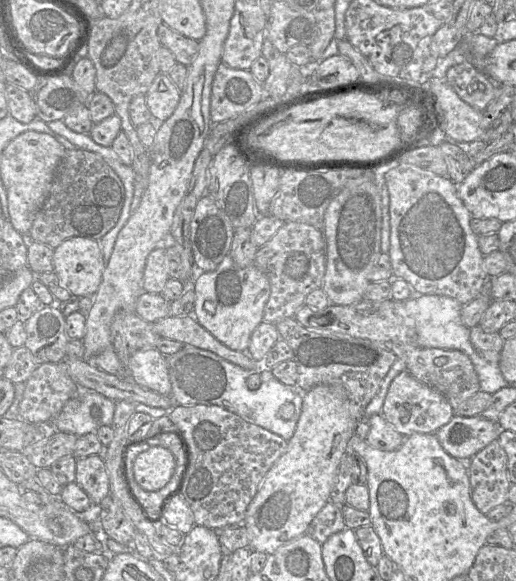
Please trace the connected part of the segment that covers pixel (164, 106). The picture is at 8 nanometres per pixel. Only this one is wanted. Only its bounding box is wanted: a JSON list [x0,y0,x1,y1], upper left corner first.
[145,73,181,120]

